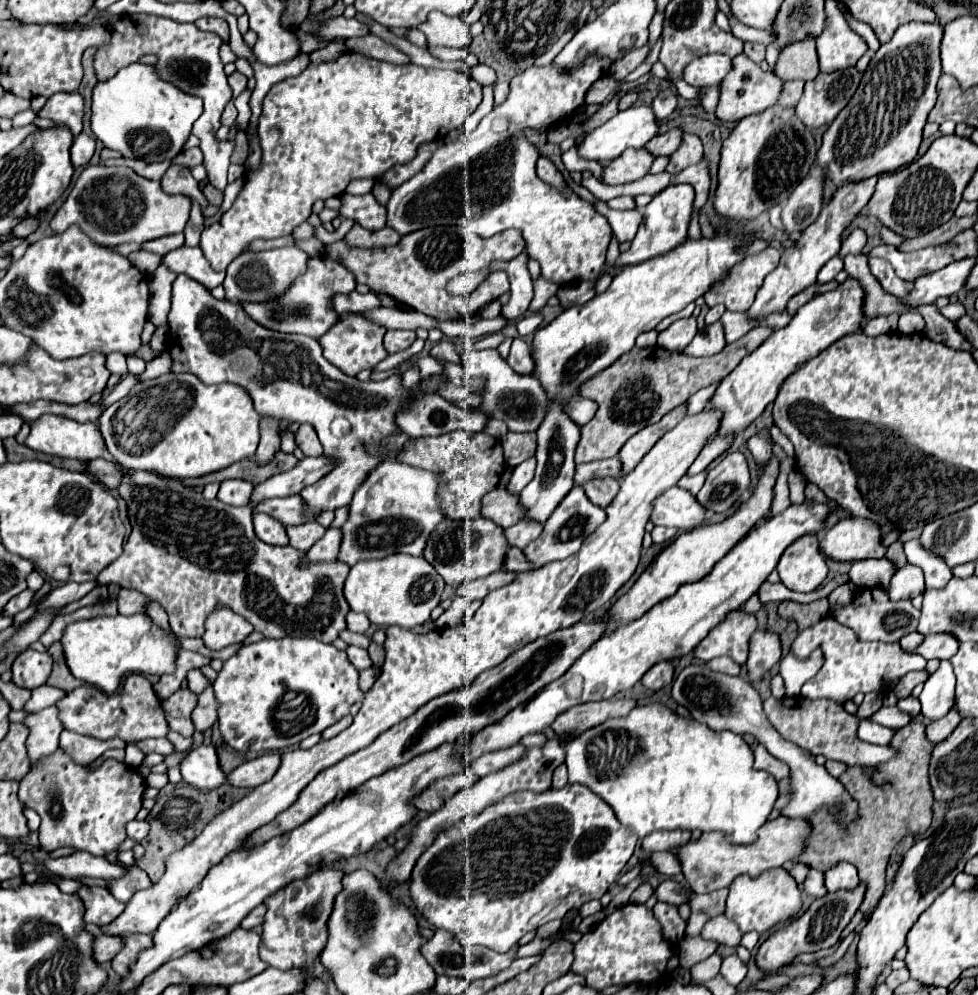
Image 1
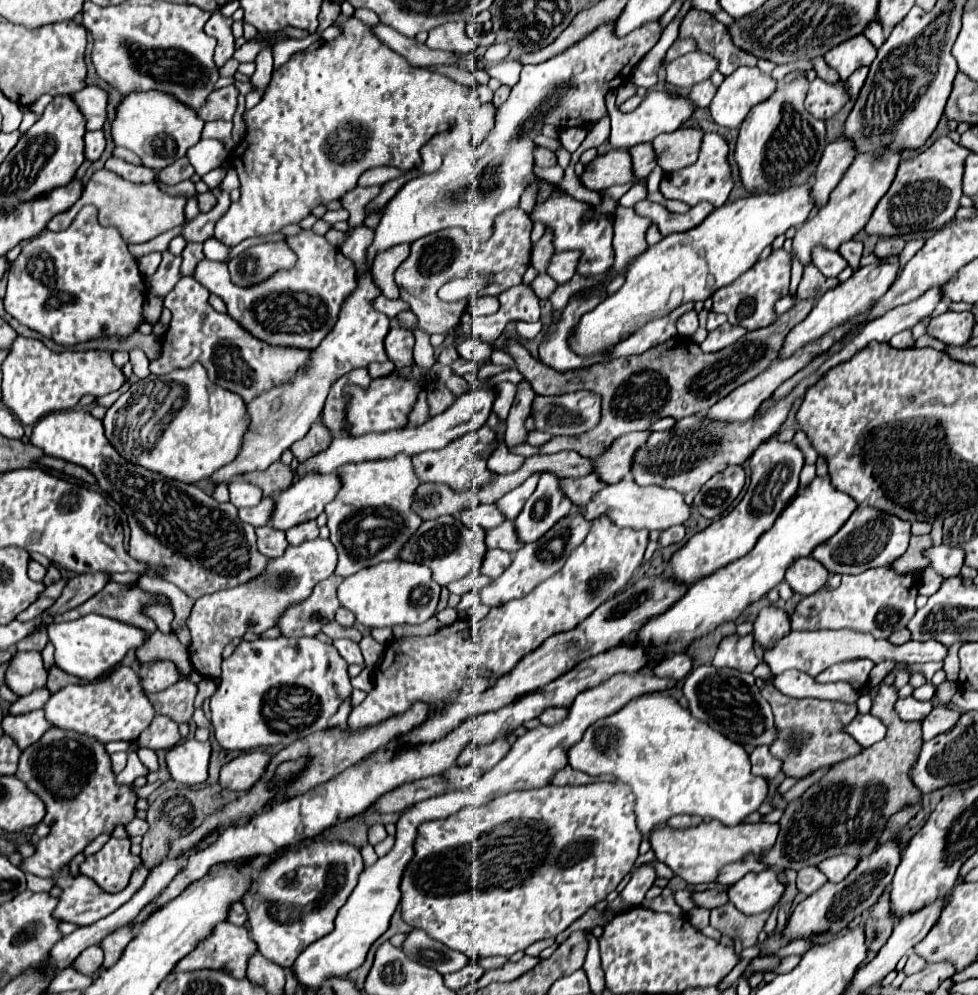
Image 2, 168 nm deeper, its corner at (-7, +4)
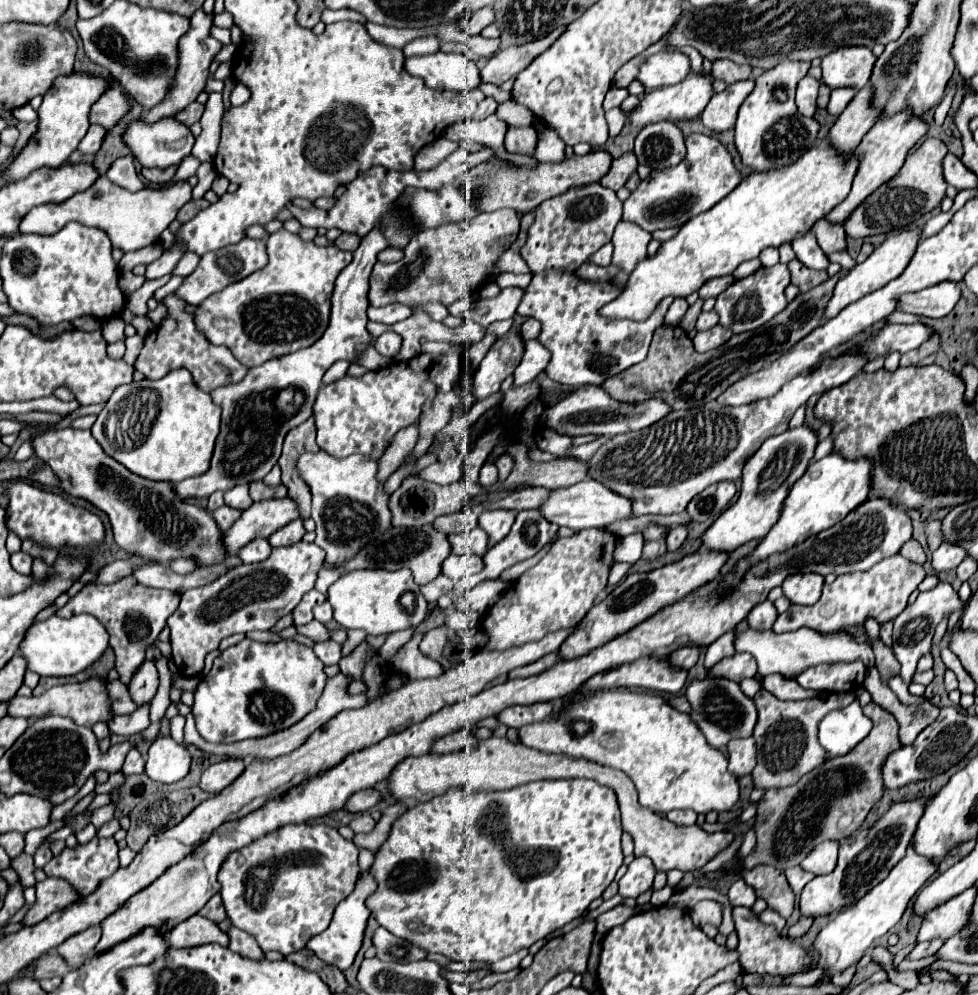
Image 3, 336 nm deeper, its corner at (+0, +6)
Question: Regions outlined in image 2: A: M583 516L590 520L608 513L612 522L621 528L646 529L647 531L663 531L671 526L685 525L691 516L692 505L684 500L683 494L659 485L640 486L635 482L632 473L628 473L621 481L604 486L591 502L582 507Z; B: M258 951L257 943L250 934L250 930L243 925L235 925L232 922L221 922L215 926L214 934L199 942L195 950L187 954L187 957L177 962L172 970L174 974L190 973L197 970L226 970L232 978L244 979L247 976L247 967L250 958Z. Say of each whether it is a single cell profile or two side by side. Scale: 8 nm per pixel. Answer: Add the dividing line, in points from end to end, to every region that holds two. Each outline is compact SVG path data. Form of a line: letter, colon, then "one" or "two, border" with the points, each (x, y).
A: one
B: one

